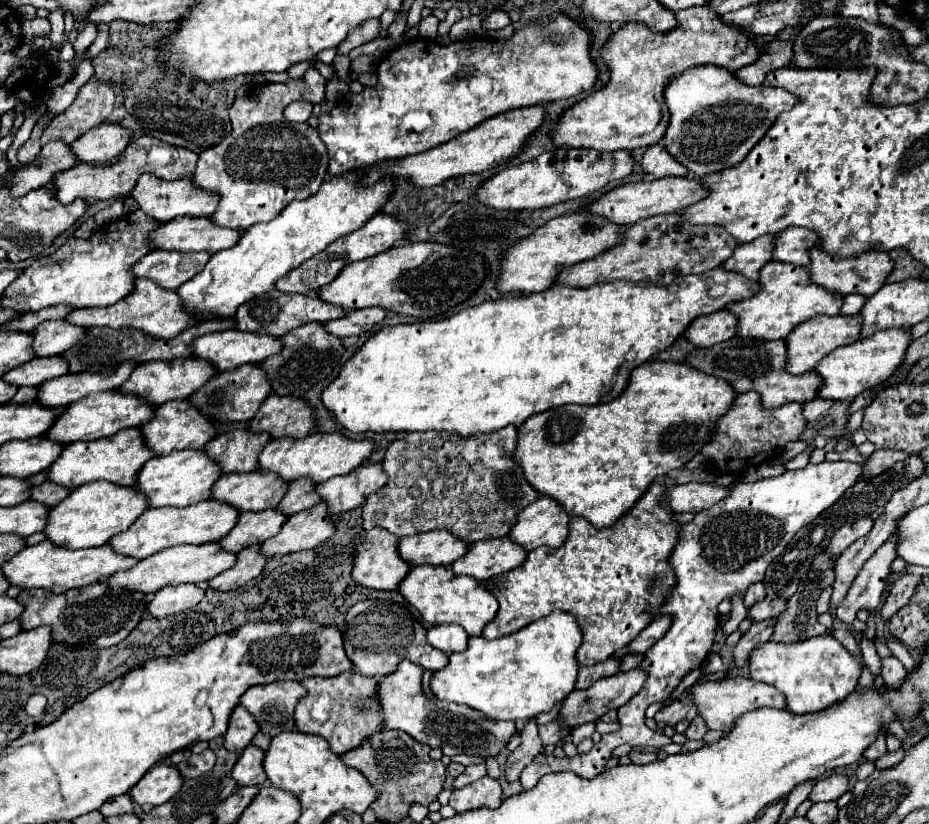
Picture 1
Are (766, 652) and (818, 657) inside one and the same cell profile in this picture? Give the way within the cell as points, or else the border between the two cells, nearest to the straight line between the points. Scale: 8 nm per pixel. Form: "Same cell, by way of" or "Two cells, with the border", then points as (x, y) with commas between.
Same cell, by way of (794, 668)

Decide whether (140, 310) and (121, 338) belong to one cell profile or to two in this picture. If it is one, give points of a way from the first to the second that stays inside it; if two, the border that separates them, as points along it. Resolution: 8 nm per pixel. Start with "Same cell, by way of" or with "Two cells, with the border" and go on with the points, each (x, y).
Two cells, with the border (86, 328), (94, 326), (110, 327), (113, 329), (133, 328), (146, 333), (146, 336), (157, 339), (170, 339), (193, 325)

